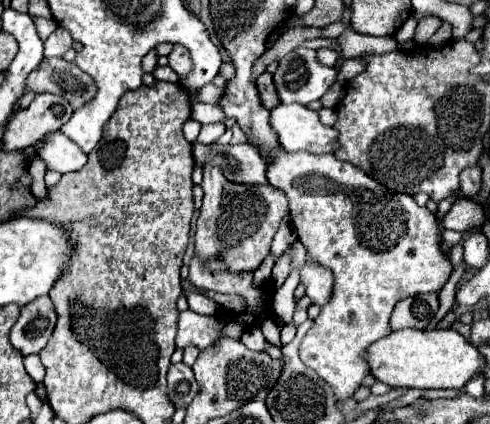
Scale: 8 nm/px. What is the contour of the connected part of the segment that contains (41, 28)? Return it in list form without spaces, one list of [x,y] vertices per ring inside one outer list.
[[[32,16],[34,18],[34,24],[36,24],[36,28],[38,28],[38,32],[40,32],[40,36],[42,36],[42,40],[46,40],[54,30],[56,30],[56,22],[54,20],[46,20],[46,18],[38,18],[38,16]]]

